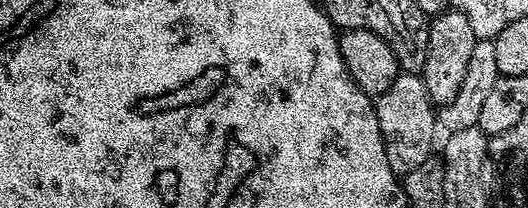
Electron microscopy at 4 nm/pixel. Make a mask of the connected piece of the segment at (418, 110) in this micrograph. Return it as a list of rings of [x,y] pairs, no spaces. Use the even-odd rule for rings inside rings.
[[[402,73],[383,94],[376,96],[375,106],[379,117],[379,129],[387,149],[387,161],[391,169],[404,177],[434,154],[433,127],[435,131],[435,104],[427,93],[424,78],[417,73]]]

